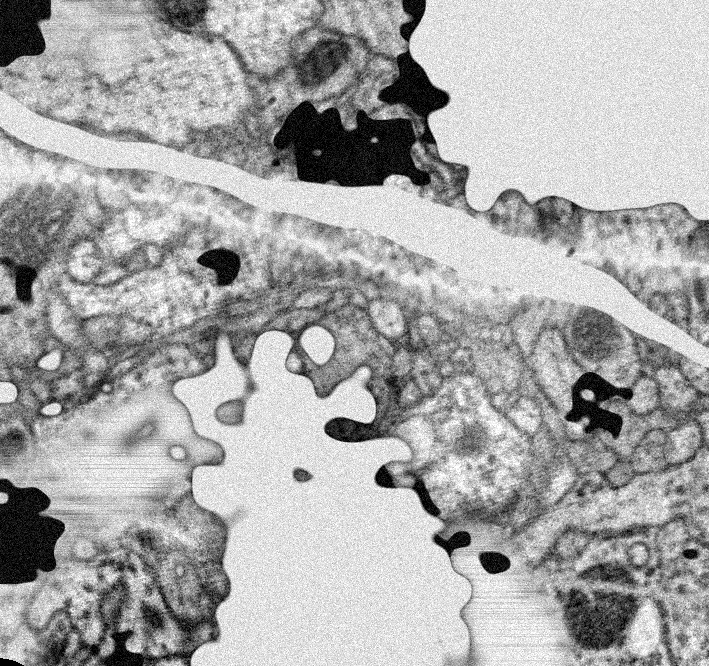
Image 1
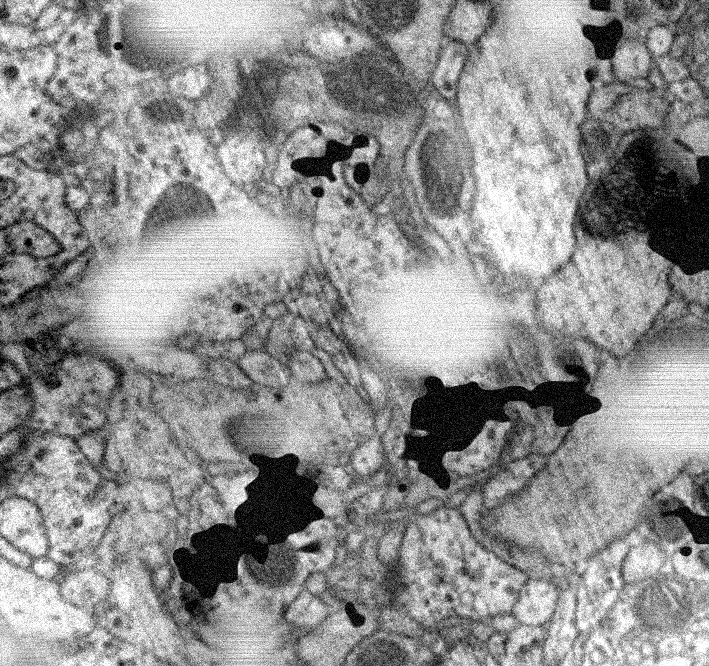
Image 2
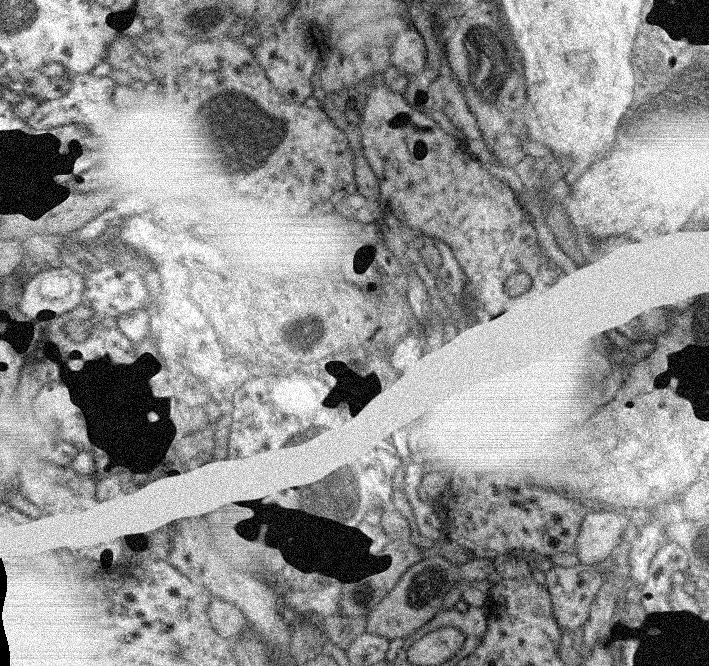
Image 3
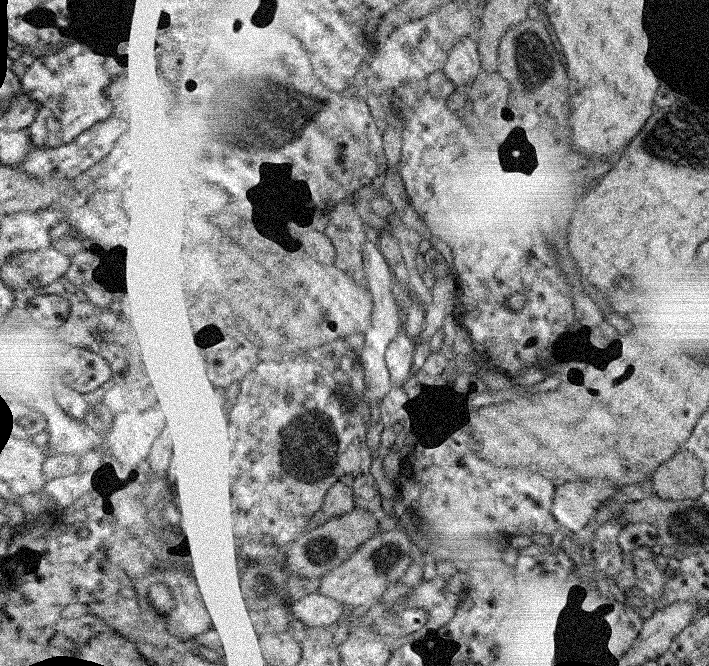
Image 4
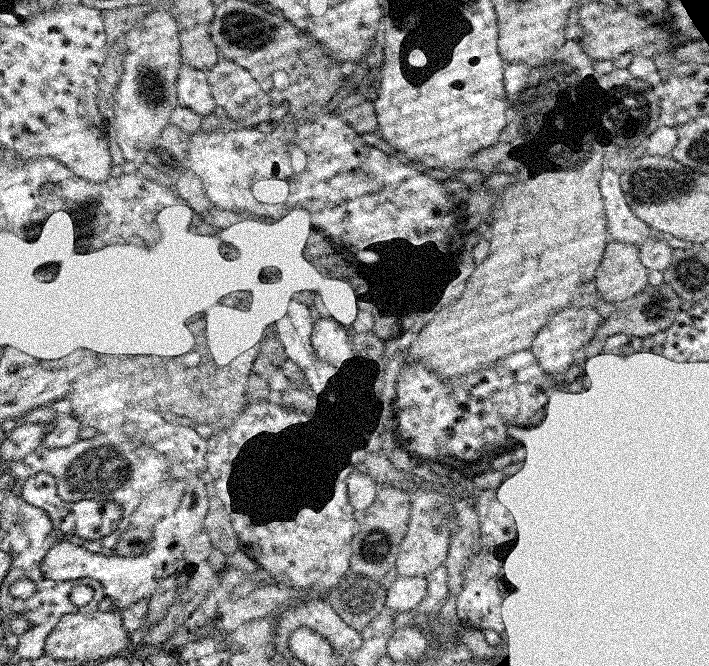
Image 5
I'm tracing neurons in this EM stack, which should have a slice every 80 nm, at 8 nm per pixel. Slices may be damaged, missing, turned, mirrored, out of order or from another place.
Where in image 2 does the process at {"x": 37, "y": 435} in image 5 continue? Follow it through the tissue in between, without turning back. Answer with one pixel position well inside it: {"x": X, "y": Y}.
{"x": 7, "y": 412}

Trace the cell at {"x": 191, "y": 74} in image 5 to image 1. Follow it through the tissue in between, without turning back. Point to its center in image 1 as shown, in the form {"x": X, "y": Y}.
{"x": 84, "y": 259}

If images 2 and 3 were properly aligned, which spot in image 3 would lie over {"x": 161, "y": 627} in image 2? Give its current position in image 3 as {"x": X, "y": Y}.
{"x": 220, "y": 563}

